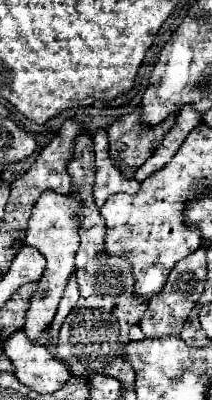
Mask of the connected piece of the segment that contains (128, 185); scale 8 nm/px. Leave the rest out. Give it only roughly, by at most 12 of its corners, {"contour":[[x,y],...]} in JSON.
{"contour":[[105,129],[95,143],[95,205],[115,193],[135,194],[136,179],[125,178],[109,159]]}

